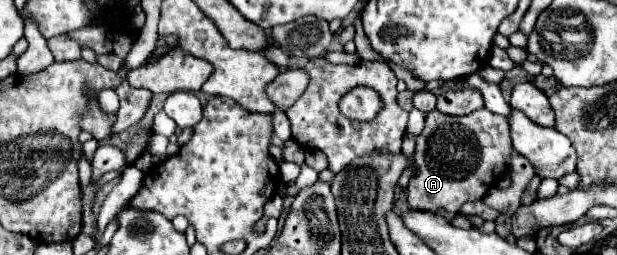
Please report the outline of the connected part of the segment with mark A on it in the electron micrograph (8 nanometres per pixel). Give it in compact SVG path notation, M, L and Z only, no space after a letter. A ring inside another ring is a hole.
M486 108L468 116L446 116L438 110L426 114L426 126L416 136L414 172L408 182L410 210L438 212L446 210L456 214L464 202L482 200L496 176L504 176L510 162L510 126L504 116Z

